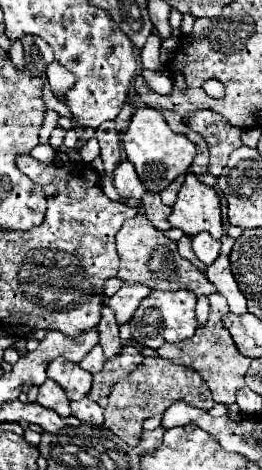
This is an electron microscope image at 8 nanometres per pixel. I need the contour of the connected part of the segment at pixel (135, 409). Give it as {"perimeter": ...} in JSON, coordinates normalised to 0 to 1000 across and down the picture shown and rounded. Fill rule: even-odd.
{"perimeter":[[[553,762],[500,796],[485,796],[431,821],[416,864],[401,868],[393,906],[462,936],[477,936],[500,953],[515,953],[538,936],[546,894],[584,881],[622,881],[668,855],[706,855],[775,872],[805,872],[821,864],[805,834],[790,834],[782,813],[760,796],[721,791],[721,783],[683,783],[676,774],[653,774],[630,762]]]}

